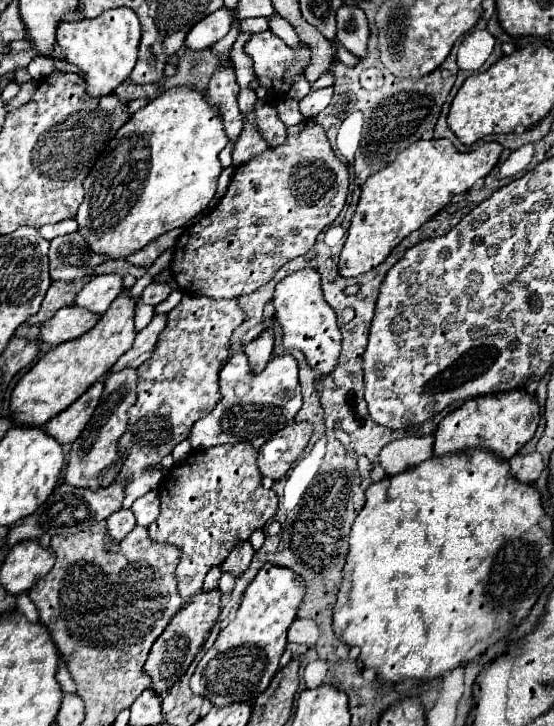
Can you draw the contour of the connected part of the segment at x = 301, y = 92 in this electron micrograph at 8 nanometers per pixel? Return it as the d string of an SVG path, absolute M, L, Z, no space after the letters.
M302 74L302 76L298 76L298 80L294 80L294 88L290 88L288 94L290 94L294 100L302 100L308 92L310 92L310 82L308 82L306 76Z

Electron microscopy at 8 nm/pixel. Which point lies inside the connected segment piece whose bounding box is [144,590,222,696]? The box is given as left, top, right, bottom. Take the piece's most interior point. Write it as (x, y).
(170, 657)

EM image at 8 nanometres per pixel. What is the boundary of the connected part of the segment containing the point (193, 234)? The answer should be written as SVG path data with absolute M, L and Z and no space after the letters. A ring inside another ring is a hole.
M314 118L286 128L286 142L270 148L270 152L262 152L262 156L254 156L250 164L234 168L232 182L220 204L178 238L170 264L174 282L186 294L212 296L216 300L240 298L258 290L270 282L286 262L306 254L314 246L316 236L330 226L344 208L346 194L348 168L334 156L324 128Z

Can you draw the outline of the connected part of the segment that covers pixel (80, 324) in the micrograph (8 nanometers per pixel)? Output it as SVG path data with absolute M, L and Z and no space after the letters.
M66 306L66 308L58 310L50 318L50 322L42 324L40 340L48 342L52 346L58 346L62 342L80 338L84 332L94 328L94 324L98 320L100 320L100 314L96 314L96 312L90 312L90 310L78 308L78 306Z

